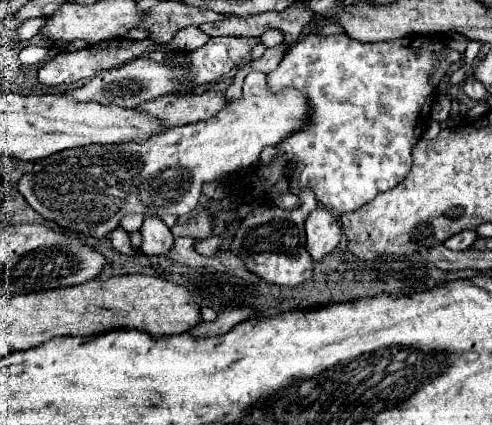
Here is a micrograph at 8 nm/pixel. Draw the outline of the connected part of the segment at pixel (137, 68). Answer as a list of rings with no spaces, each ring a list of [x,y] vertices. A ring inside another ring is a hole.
[[[139,57],[139,59],[133,59],[117,69],[101,71],[87,85],[73,89],[67,95],[71,95],[71,99],[75,99],[79,103],[99,103],[99,105],[117,105],[123,109],[133,109],[133,107],[137,107],[145,101],[151,101],[159,95],[177,93],[177,85],[171,83],[171,79],[177,79],[177,77],[179,75],[171,69],[171,65],[167,61],[155,63],[149,57]]]

